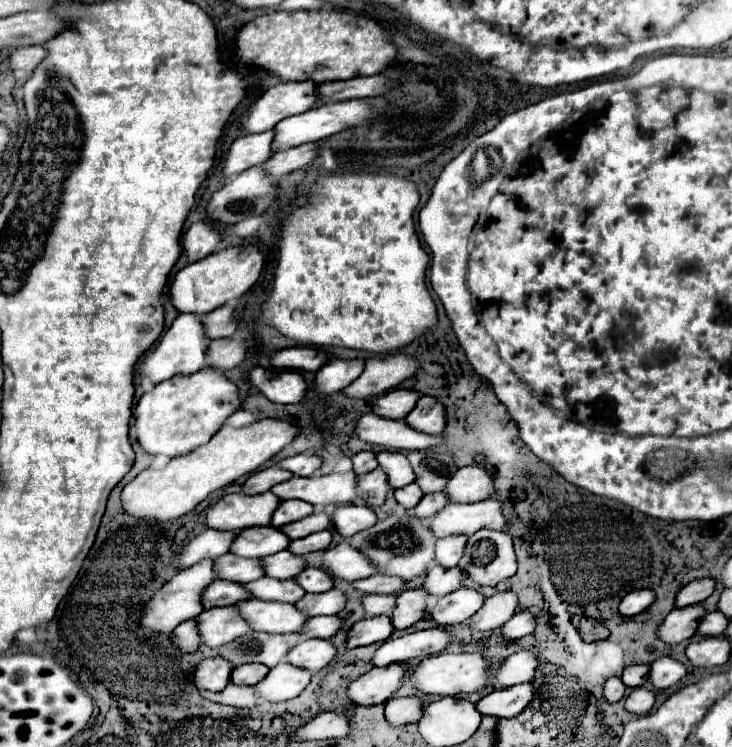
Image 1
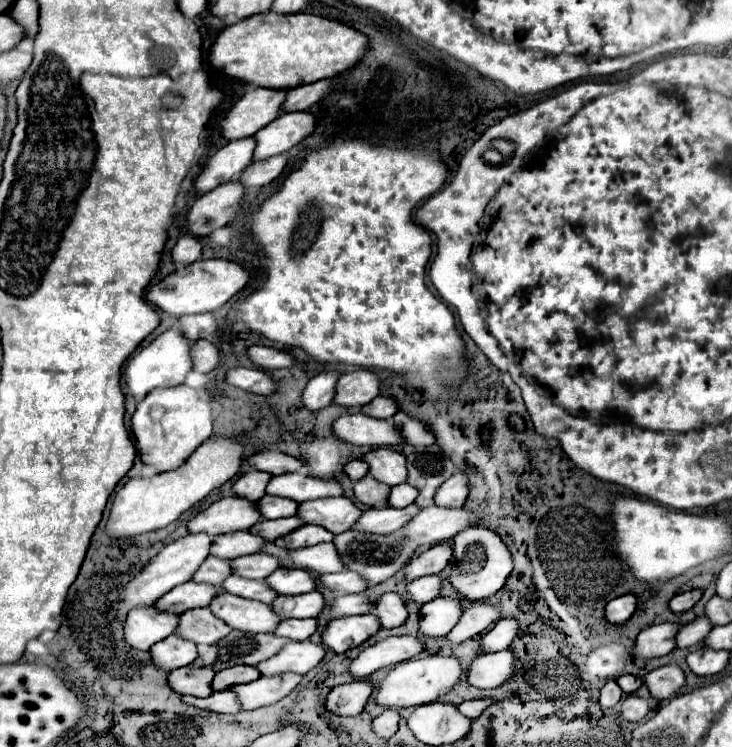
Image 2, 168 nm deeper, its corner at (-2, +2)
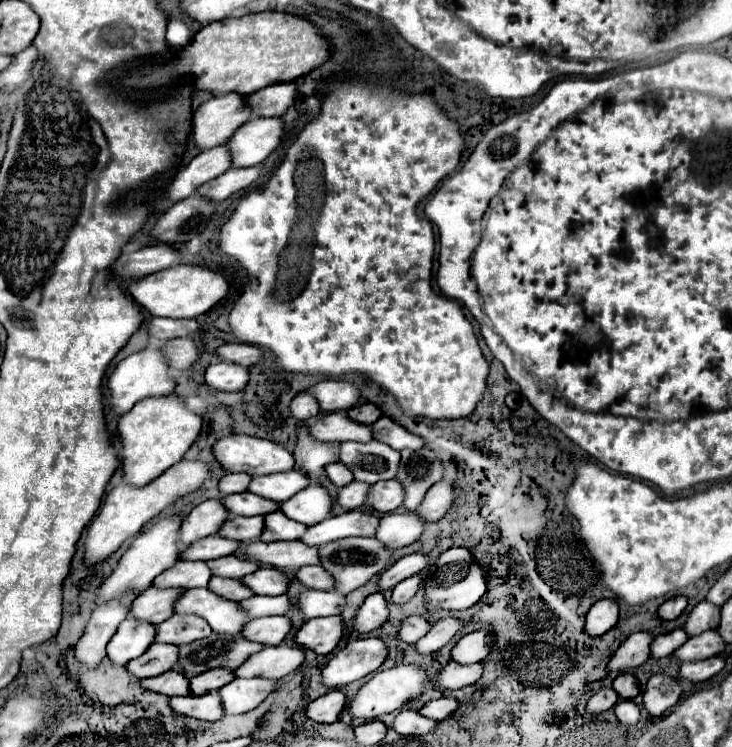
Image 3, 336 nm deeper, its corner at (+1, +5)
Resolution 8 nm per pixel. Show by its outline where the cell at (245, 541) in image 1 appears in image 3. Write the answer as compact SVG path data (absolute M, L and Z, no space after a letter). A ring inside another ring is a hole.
M209 535L201 541L195 541L193 545L189 545L187 549L183 549L181 559L183 561L209 561L209 559L219 559L219 557L227 557L227 553L235 553L237 551L237 541L229 541L223 537L215 537Z

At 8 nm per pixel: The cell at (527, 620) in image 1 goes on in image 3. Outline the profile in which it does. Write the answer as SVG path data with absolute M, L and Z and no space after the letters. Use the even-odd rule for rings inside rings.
M477 631L477 633L469 633L465 637L461 637L455 647L451 649L451 659L461 663L461 665L471 665L471 663L479 663L487 657L489 653L489 633L485 631Z

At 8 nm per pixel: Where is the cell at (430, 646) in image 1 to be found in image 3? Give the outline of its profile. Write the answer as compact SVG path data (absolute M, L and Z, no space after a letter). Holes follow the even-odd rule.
M355 639L339 649L321 671L321 683L329 689L345 687L373 671L387 659L387 647L381 639Z

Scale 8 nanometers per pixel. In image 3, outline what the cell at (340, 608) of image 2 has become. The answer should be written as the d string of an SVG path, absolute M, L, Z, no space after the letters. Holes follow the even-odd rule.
M303 589L297 595L297 605L303 615L303 619L313 617L327 617L327 615L339 615L345 605L345 597L331 591L315 591L315 589Z

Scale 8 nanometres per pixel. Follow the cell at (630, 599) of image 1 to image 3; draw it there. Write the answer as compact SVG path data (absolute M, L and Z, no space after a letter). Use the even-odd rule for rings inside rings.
M601 599L597 601L589 613L587 613L587 621L585 621L585 633L589 637L601 637L603 633L607 633L609 629L615 627L619 619L619 605L613 599Z

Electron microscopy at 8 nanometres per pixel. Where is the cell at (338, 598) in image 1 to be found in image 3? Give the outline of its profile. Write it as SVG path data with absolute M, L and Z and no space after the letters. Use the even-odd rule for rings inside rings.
M253 595L249 599L239 601L241 609L251 617L265 617L265 615L285 615L287 609L291 607L287 595L277 595L277 597L261 597Z

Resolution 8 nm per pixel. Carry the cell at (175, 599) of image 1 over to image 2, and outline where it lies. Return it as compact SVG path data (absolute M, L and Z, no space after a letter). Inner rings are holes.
M154 604L132 608L124 622L124 640L136 650L150 650L152 644L176 632L178 618L178 614L160 612Z

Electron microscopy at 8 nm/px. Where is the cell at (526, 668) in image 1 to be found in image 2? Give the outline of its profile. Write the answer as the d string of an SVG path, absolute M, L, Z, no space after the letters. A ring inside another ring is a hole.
M510 650L490 652L470 664L468 682L476 688L498 688L516 672L516 656Z

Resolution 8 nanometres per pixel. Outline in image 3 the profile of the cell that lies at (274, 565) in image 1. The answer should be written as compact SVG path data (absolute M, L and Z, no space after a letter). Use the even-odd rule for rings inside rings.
M227 555L227 557L219 557L207 563L213 575L219 577L229 577L229 579L241 579L245 573L253 573L253 569L257 569L259 565L255 561L249 559L241 559L237 555Z

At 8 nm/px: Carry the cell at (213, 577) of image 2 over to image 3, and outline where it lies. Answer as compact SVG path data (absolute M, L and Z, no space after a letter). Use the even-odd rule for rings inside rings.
M177 561L171 569L165 569L153 579L153 585L159 589L169 587L181 587L181 589L193 589L193 587L207 587L211 573L207 563L203 561Z

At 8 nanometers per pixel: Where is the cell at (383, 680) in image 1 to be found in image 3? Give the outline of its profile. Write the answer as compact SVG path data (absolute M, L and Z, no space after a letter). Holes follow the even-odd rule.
M329 691L327 695L311 701L305 715L317 723L333 723L339 719L339 713L345 707L345 695L341 691Z

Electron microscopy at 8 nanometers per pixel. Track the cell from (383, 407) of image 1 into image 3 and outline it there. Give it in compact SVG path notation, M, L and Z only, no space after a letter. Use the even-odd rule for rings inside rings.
M365 403L365 405L359 405L359 407L351 407L347 411L347 415L349 415L349 419L353 419L353 421L357 421L361 425L371 425L381 417L381 411L375 405Z

